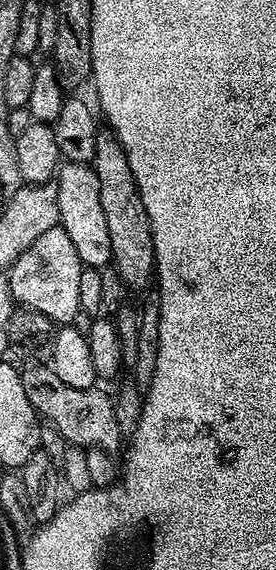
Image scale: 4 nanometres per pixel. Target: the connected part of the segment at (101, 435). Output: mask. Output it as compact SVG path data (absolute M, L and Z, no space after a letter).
M49 364L24 367L21 370L21 379L23 392L27 392L27 400L31 400L37 415L46 423L54 425L60 435L66 438L70 447L106 450L111 455L116 455L122 449L123 435L119 428L119 420L115 420L113 398L105 395L101 388L71 388L71 384L63 384L63 380L55 376L52 365Z

